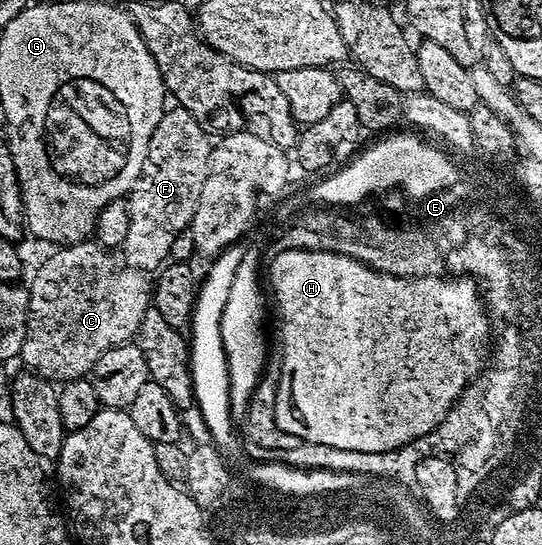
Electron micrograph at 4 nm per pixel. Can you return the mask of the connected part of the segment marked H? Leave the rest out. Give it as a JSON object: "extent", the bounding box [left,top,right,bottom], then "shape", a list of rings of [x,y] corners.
{"extent":[270,248,491,453],"shape":[[[304,248],[288,249],[286,252],[280,252],[279,255],[270,259],[270,287],[274,290],[274,299],[278,302],[278,319],[282,322],[282,339],[280,346],[284,349],[283,373],[280,376],[280,385],[276,391],[275,403],[275,423],[284,433],[292,434],[294,437],[300,437],[303,443],[315,443],[316,445],[328,445],[336,449],[352,449],[353,451],[363,451],[364,453],[380,453],[381,451],[396,450],[413,439],[419,439],[429,435],[431,431],[436,430],[444,421],[444,417],[451,411],[455,403],[462,397],[462,392],[466,390],[471,379],[479,374],[482,363],[482,350],[487,350],[488,336],[491,334],[490,317],[486,309],[483,296],[480,294],[479,286],[474,285],[473,278],[463,277],[464,279],[441,279],[438,273],[422,273],[417,277],[403,277],[397,273],[383,273],[381,270],[375,270],[367,262],[353,259],[350,256],[341,255],[332,251],[306,251]]]}

